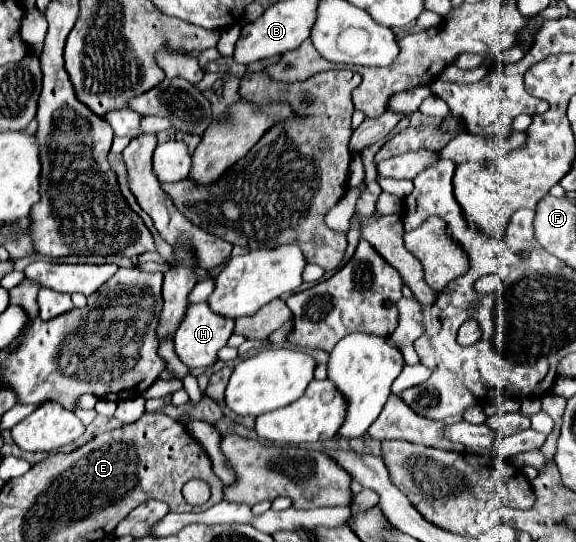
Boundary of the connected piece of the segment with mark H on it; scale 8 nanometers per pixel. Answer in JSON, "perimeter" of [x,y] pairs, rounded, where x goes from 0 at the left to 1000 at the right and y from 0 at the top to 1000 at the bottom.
{"perimeter":[[[358,557],[333,561],[326,568],[313,605],[306,609],[306,620],[302,620],[302,642],[306,642],[309,661],[326,679],[361,679],[361,675],[368,675],[378,664],[375,649],[385,638],[392,638],[392,631],[403,616],[403,605],[406,605],[406,587],[392,587],[392,583],[382,583],[382,579],[368,576]]]}

